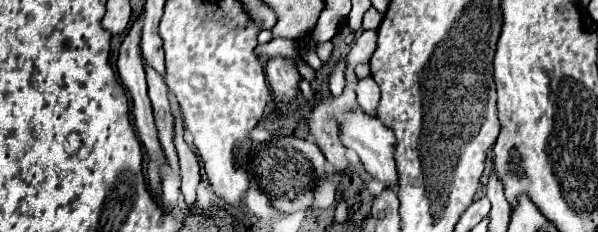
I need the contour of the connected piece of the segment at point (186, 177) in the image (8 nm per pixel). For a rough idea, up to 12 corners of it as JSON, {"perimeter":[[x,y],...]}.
{"perimeter":[[172,99],[174,145],[182,169],[182,195],[192,207],[200,165],[184,143],[184,119]]}

